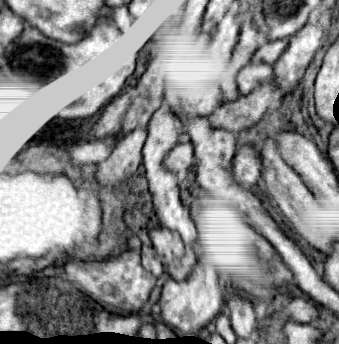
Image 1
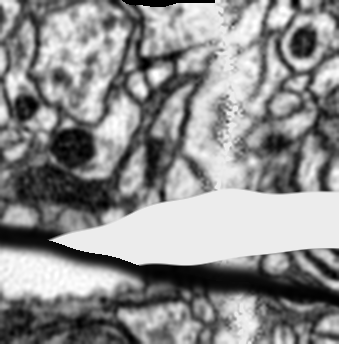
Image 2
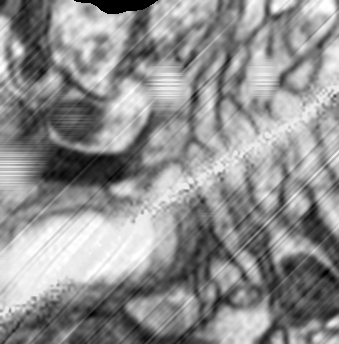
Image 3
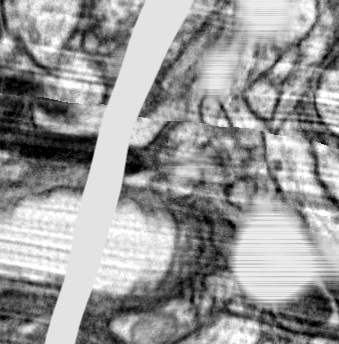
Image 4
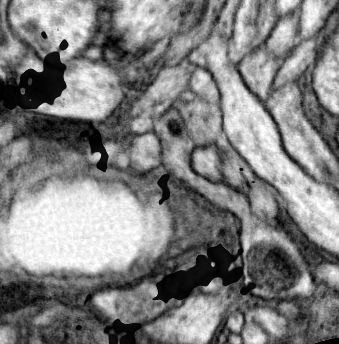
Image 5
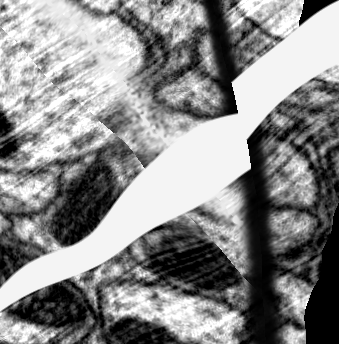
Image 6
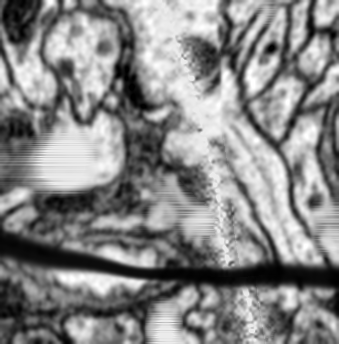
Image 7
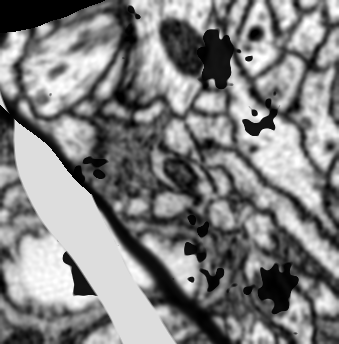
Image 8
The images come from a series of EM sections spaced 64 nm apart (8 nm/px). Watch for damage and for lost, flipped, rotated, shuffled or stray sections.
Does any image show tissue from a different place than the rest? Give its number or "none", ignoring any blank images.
6

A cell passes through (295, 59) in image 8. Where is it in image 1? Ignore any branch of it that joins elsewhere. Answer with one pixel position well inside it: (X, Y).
(251, 76)

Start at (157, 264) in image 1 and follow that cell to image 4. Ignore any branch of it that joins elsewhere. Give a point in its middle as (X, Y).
(204, 301)

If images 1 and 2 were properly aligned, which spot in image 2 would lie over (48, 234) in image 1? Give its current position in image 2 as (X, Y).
(98, 276)

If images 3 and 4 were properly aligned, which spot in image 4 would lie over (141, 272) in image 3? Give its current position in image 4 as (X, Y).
(131, 284)

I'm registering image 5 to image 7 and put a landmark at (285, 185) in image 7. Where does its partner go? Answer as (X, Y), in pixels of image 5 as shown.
(274, 136)

